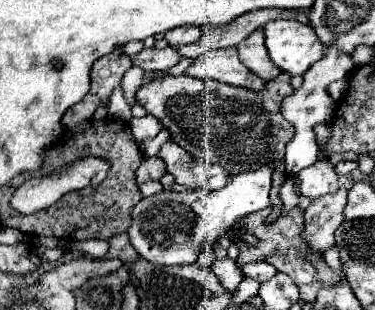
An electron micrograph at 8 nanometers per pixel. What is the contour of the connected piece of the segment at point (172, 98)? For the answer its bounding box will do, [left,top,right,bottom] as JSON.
[136,73,294,221]

